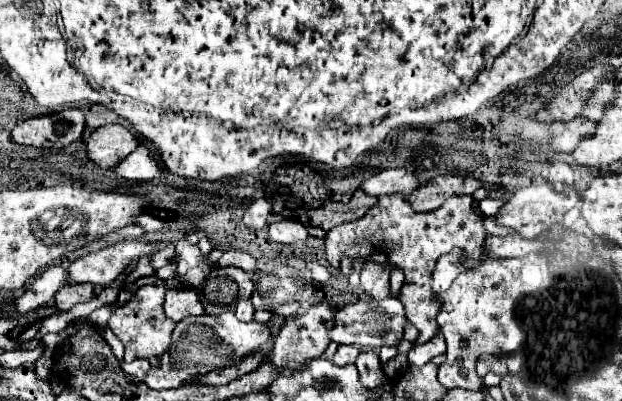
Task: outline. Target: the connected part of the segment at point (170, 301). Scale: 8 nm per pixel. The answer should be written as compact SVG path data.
M167 289L163 307L165 307L165 315L173 321L181 321L183 317L205 313L203 305L199 303L199 297L197 297L195 289L187 289L187 291Z

